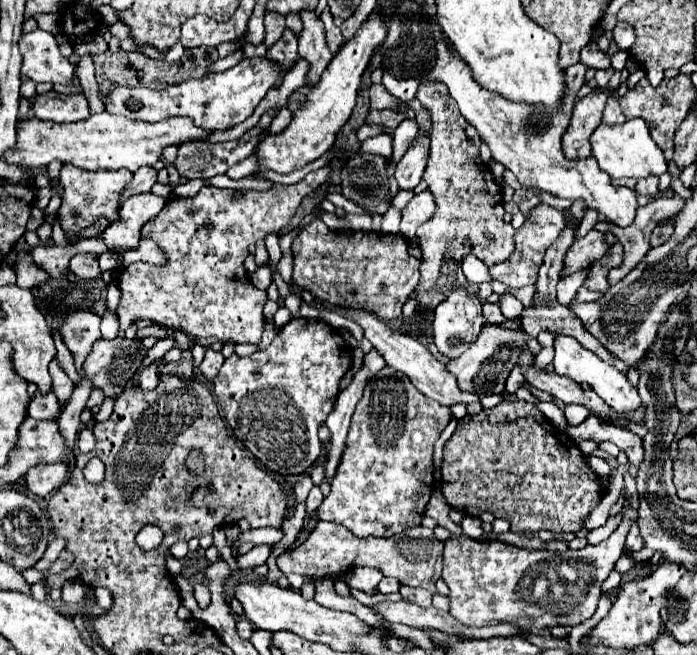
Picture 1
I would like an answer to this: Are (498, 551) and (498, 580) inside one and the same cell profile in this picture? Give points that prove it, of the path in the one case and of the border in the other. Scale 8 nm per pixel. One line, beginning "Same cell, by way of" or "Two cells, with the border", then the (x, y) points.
Same cell, by way of (500, 571)

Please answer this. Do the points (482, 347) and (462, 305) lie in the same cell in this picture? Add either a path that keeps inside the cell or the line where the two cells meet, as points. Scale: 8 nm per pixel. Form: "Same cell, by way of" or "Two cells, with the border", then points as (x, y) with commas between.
Two cells, with the border (451, 359), (458, 358), (463, 354), (475, 342), (482, 327), (486, 324)

